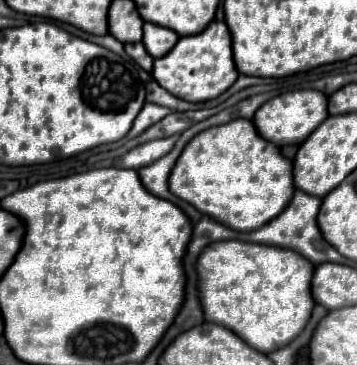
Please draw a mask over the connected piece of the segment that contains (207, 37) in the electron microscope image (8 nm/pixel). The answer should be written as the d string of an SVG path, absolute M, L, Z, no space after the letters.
M212 21L202 33L180 37L180 41L168 55L154 59L152 77L174 97L192 103L208 101L224 93L238 79L238 71L232 61L232 41L226 23Z

